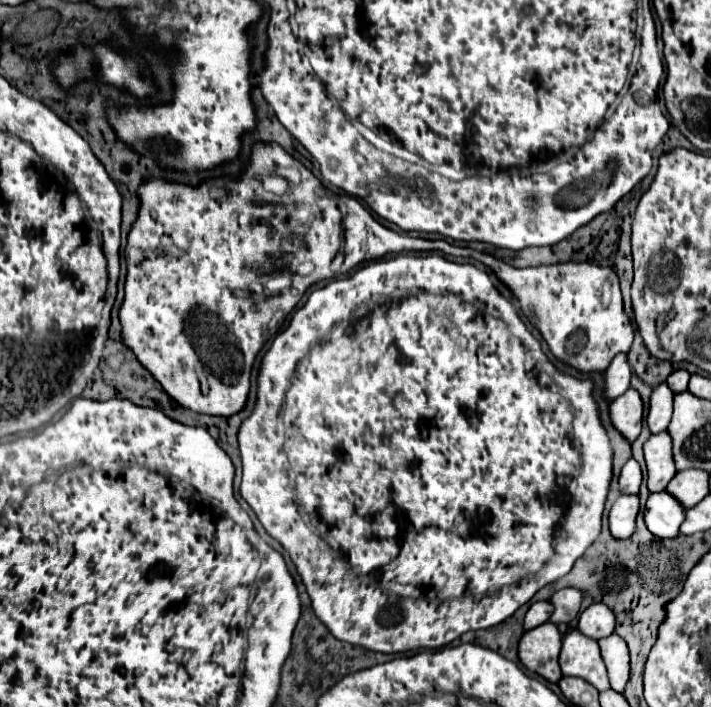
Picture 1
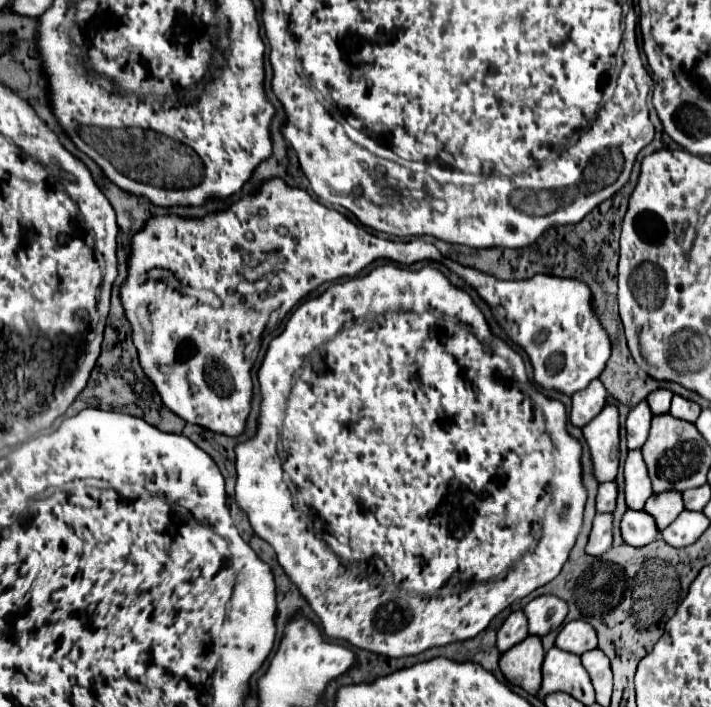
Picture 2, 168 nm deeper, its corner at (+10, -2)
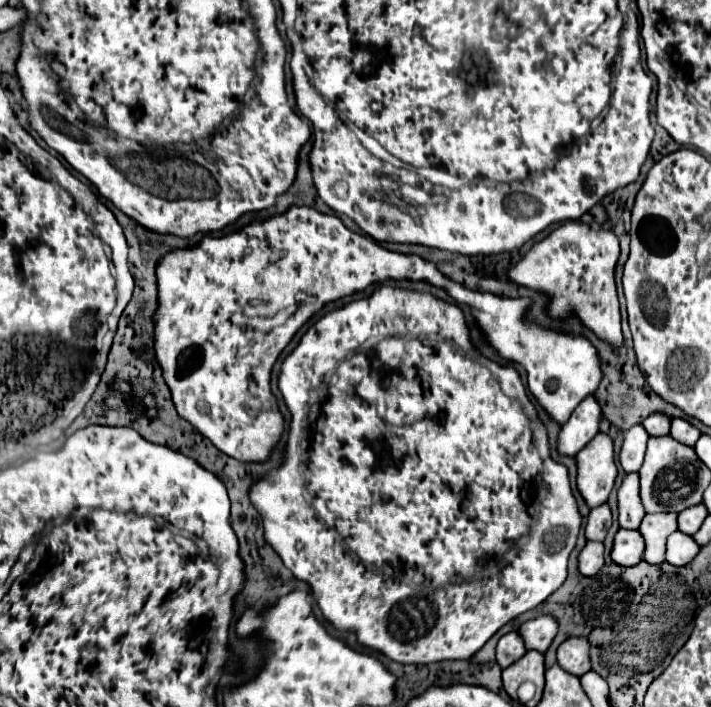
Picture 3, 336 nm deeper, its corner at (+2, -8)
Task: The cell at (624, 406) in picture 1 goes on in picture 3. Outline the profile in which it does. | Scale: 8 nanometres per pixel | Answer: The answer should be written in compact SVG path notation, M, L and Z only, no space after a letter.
M597 433L585 449L577 453L577 489L587 507L603 505L613 489L617 467L613 461L613 441Z

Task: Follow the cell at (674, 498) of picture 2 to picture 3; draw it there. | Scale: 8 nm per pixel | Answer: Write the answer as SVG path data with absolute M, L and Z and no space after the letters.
M653 513L643 517L639 533L645 537L645 563L661 565L665 561L665 541L673 531L677 531L677 513Z

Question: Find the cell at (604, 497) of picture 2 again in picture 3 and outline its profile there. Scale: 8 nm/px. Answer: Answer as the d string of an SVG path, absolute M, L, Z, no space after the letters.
M607 503L591 509L591 513L587 517L587 525L585 525L587 541L603 541L607 535L607 529L611 527L611 521L613 519L611 519L611 511L609 511Z

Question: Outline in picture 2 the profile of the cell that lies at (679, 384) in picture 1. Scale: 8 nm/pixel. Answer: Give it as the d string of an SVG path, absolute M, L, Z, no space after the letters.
M657 389L657 391L653 391L653 395L649 395L647 403L649 403L653 415L661 415L661 413L669 411L671 399L673 399L673 393L669 389Z

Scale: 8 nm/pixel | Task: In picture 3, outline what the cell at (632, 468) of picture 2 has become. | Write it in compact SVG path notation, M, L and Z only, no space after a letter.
M631 473L623 479L621 489L617 491L619 507L619 527L621 529L639 529L641 519L645 517L641 497L639 497L639 475Z

